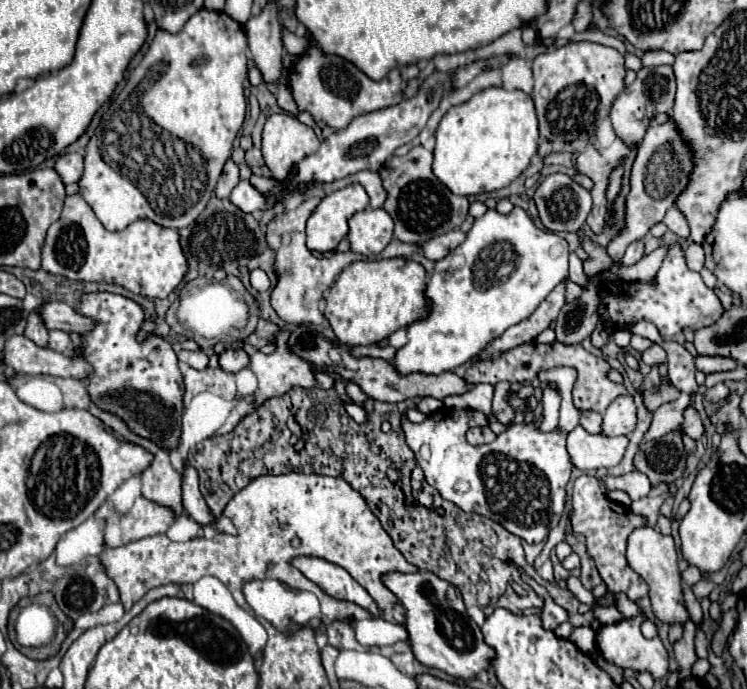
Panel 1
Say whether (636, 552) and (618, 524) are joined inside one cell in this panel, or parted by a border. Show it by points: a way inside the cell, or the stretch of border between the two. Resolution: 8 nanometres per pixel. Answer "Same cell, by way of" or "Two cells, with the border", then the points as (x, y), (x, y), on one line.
Two cells, with the border (648, 524), (631, 531), (626, 546), (627, 563), (635, 573), (638, 573), (647, 582), (649, 586), (648, 596)

